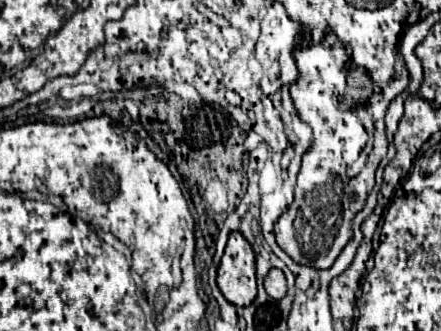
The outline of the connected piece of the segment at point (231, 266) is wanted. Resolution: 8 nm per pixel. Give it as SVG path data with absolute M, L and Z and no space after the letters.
M231 232L221 266L217 270L221 294L235 306L247 306L257 296L255 254L241 232Z

